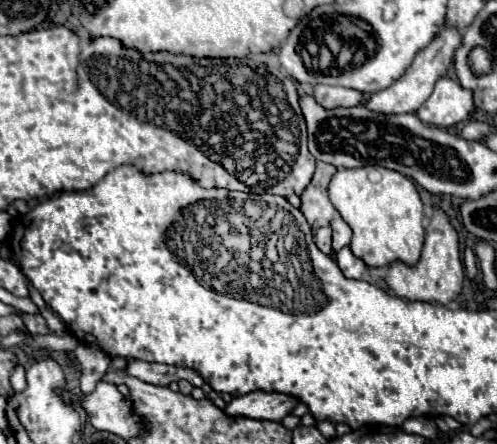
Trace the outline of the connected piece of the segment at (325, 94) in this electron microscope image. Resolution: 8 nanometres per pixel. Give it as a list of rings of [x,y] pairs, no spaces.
[[[315,85],[311,93],[317,99],[317,103],[321,103],[321,107],[355,107],[363,101],[363,95],[359,91],[347,87]]]

